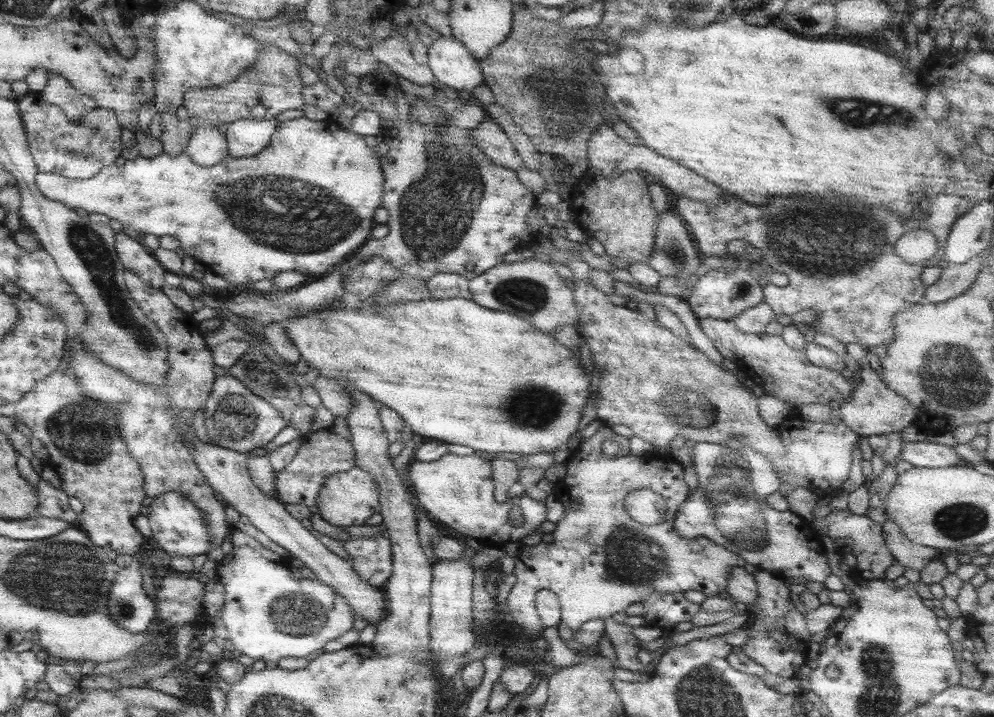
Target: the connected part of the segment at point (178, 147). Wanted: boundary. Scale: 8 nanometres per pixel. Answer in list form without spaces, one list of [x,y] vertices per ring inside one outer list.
[[[174,111],[157,112],[162,117],[162,135],[159,138],[163,144],[163,152],[170,156],[178,156],[185,152],[191,137],[193,126],[189,120],[180,121]]]

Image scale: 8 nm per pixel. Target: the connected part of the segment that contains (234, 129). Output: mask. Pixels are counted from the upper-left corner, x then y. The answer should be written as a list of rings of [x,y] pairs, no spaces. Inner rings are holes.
[[[277,118],[236,120],[226,128],[228,154],[232,158],[246,158],[262,152],[270,144],[278,125]]]

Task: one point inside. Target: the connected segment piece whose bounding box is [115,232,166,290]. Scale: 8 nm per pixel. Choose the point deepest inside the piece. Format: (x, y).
(133, 254)

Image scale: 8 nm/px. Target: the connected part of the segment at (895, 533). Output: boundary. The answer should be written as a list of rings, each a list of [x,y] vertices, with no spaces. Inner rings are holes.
[[[886,519],[884,522],[883,534],[888,552],[906,569],[921,572],[938,554],[936,549],[911,542],[892,520]]]

